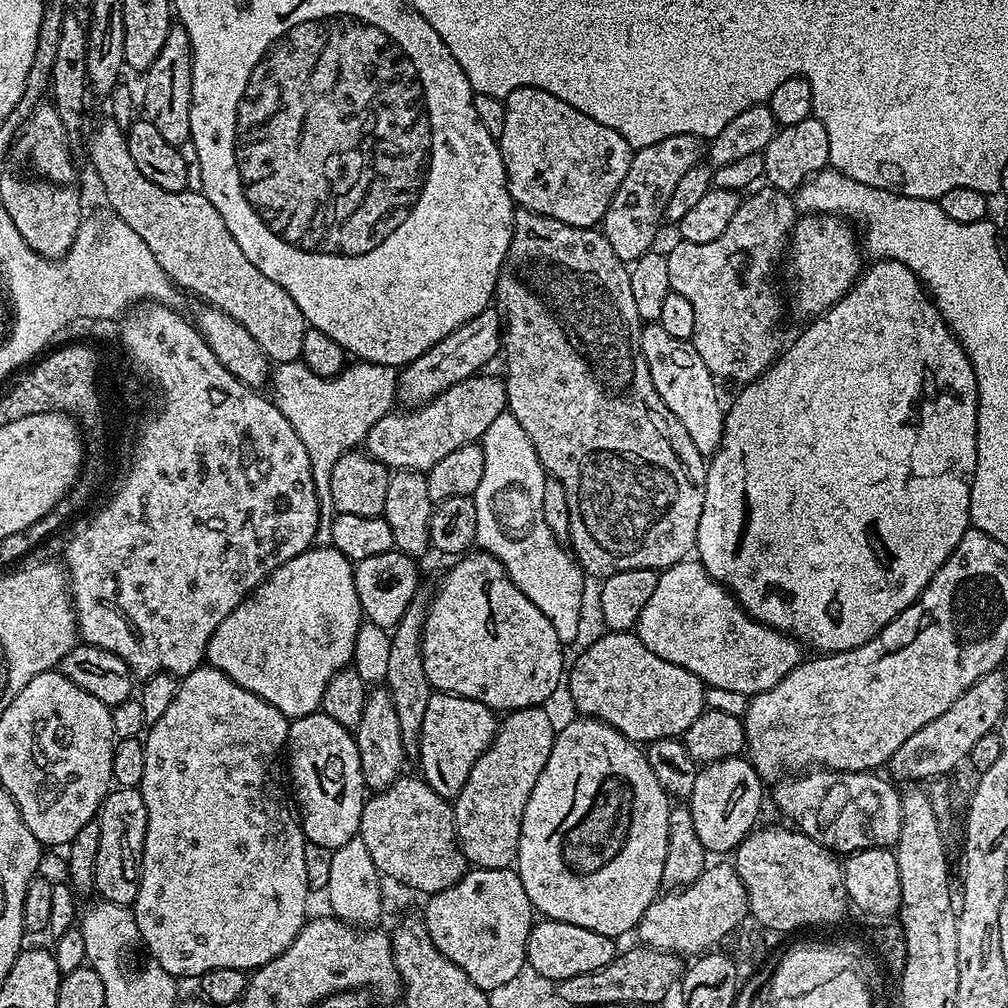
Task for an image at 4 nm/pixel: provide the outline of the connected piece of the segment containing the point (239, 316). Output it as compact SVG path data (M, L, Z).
M104 118L90 132L86 140L87 152L104 187L104 196L112 207L109 209L150 246L150 254L158 258L158 266L162 266L177 289L184 291L185 288L201 296L205 305L212 305L234 318L258 342L270 361L285 364L300 360L306 327L302 310L298 310L294 298L290 298L278 282L270 282L270 278L242 254L242 246L234 242L234 234L230 234L226 222L222 222L222 214L214 210L203 191L171 192L154 186L154 182L138 170L134 158L130 158L126 132L111 118Z

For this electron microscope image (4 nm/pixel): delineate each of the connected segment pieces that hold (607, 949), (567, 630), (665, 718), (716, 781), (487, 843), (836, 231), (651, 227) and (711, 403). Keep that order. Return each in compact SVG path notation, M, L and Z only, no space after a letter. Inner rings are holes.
M540 918L533 923L528 939L528 958L526 964L546 978L559 982L586 974L606 966L618 955L617 941L606 934L574 926L570 922L558 922Z
M505 410L501 416L494 418L494 422L490 422L490 430L486 430L478 443L484 451L484 469L482 481L478 482L478 490L472 496L478 519L475 545L498 557L511 581L550 619L559 640L566 646L571 645L578 634L580 603L586 576L561 541L550 533L550 526L543 517L543 495L548 475L534 450L534 442L530 442L530 438L526 438L526 430L518 426L518 418Z
M635 631L610 632L598 638L593 645L583 649L576 661L571 661L566 672L566 688L572 695L572 704L577 708L579 715L584 718L600 720L618 730L626 739L635 744L647 746L653 740L662 738L683 737L684 731L701 714L706 711L704 703L705 684L690 670L682 670L682 666L674 666L674 662L666 662L654 654L654 650L646 650L646 646L637 638Z
M743 755L727 756L724 760L716 760L712 764L703 765L694 778L694 790L686 797L686 805L693 815L694 829L698 839L708 854L714 852L735 853L737 846L757 827L756 819L760 816L760 807L764 804L765 781L756 773L751 760Z
M537 706L507 713L499 721L496 736L482 754L482 758L474 762L474 770L470 770L466 786L462 786L460 793L454 797L456 834L461 852L469 865L477 868L511 868L515 865L520 845L522 814L526 810L526 802L530 802L530 790L534 790L534 782L538 782L538 774L542 774L546 766L546 758L550 758L550 750L554 746L558 731L557 725L552 725L551 718L544 711L543 707Z
M807 214L801 215L797 219L796 226L792 230L792 239L788 241L786 249L786 261L788 260L788 296L786 292L786 304L793 308L800 316L808 316L807 318L815 318L822 312L828 311L828 309L834 307L836 303L843 298L848 291L850 291L856 284L856 281L860 279L862 275L862 263L860 264L860 256L862 257L862 248L858 243L858 232L855 227L849 221L845 220L842 216L809 216Z
M674 134L674 138L662 138L662 142L654 142L654 146L635 149L630 170L626 170L626 178L622 178L622 186L618 186L602 221L606 242L610 242L610 247L620 260L631 262L653 251L655 244L652 243L664 220L670 194L674 194L686 170L701 163L705 152L705 141L694 134Z
M648 322L640 329L640 349L642 358L646 358L646 366L650 369L650 378L654 381L654 390L658 390L658 398L666 402L666 410L682 422L686 434L690 434L690 442L698 446L705 458L710 458L718 450L722 442L725 409L720 408L720 396L716 393L717 377L698 358L698 350L691 340L674 338L666 330L662 330L659 322Z

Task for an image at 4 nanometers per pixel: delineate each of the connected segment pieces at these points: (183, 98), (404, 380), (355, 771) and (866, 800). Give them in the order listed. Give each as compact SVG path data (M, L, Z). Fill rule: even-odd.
M174 24L166 36L161 53L144 74L143 115L166 138L166 142L179 145L190 139L190 106L193 92L193 48L185 28Z
M489 306L482 310L470 322L458 326L454 334L446 334L442 342L430 346L426 354L414 358L410 363L399 369L394 380L394 396L400 400L405 409L418 408L422 404L429 404L442 390L450 390L467 376L477 375L492 359L499 357L502 352L502 317L495 307Z
M319 710L305 716L297 716L288 725L286 764L290 769L290 784L294 789L294 800L298 805L298 819L304 830L305 841L335 850L353 840L358 835L366 801L366 789L358 762L355 735L338 722L334 722L334 718L330 718Z
M820 766L815 770L804 770L796 775L785 775L775 781L774 788L776 788L776 804L793 820L789 821L799 831L814 838L814 842L824 845L831 852L851 854L871 848L892 848L897 838L900 837L902 830L901 789L891 779L883 780L875 771L836 772L832 768Z

